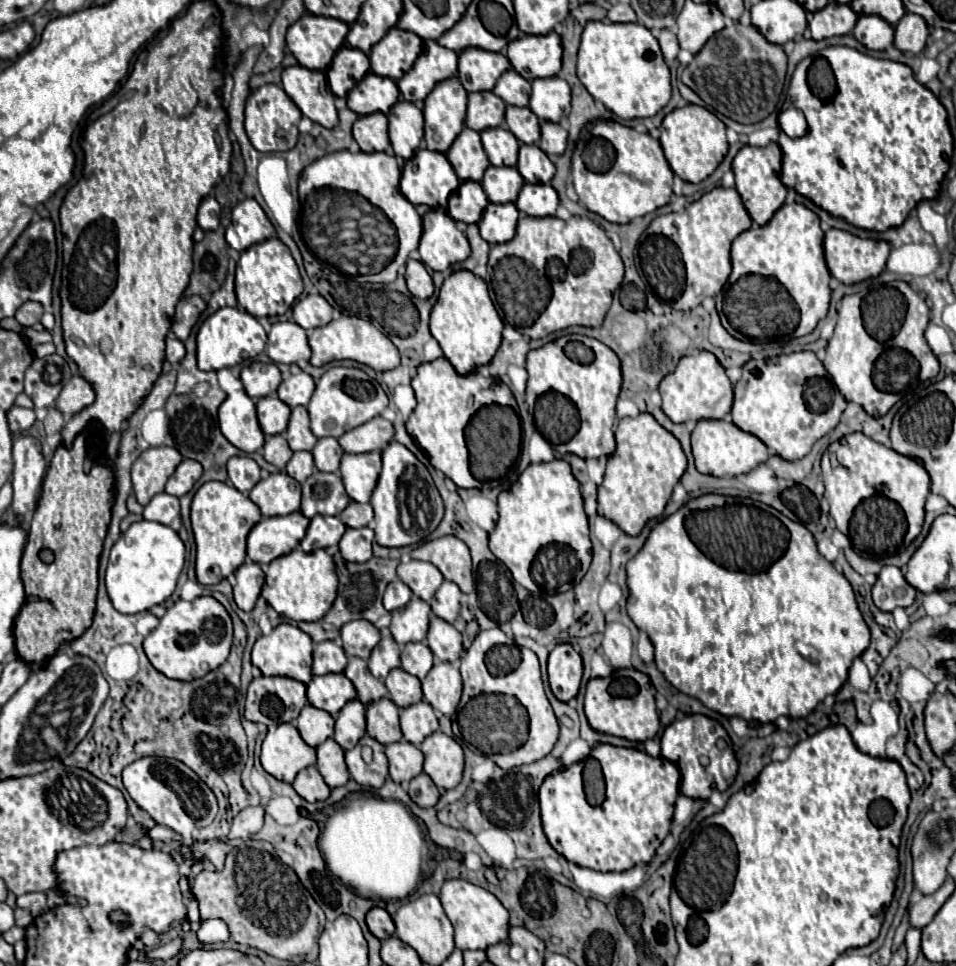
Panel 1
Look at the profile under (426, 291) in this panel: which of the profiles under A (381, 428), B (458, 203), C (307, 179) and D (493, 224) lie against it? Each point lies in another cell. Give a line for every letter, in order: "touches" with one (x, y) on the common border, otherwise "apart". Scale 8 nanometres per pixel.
A: apart
B: apart
C: touches (405, 264)
D: apart

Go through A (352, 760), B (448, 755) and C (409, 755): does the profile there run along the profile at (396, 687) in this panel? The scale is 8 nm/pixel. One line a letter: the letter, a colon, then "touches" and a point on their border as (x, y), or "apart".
A: apart
B: apart
C: apart

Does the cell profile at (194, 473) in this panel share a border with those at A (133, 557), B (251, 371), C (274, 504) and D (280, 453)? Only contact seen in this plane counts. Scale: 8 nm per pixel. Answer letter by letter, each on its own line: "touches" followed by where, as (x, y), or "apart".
A: apart
B: apart
C: apart
D: apart

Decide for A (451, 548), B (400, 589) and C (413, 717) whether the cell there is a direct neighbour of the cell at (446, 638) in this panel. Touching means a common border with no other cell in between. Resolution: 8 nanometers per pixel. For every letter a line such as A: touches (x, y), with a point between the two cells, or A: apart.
A: apart
B: apart
C: apart

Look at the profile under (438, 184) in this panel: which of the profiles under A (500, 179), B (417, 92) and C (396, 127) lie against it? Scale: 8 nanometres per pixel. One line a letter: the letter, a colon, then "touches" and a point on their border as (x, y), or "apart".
A: apart
B: apart
C: touches (414, 152)

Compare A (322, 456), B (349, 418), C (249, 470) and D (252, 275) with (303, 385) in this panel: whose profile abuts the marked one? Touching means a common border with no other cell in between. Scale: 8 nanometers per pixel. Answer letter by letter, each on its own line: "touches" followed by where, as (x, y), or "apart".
A: apart
B: touches (312, 393)
C: apart
D: apart

